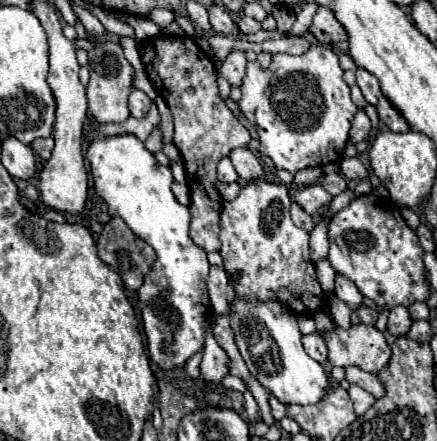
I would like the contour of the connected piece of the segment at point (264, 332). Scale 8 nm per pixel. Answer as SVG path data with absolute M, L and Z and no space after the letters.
M242 298L234 300L230 308L236 344L240 354L250 370L250 374L272 392L282 404L318 404L328 388L328 374L312 360L302 348L302 334L298 330L298 318L290 308L276 302L264 304L248 304Z

